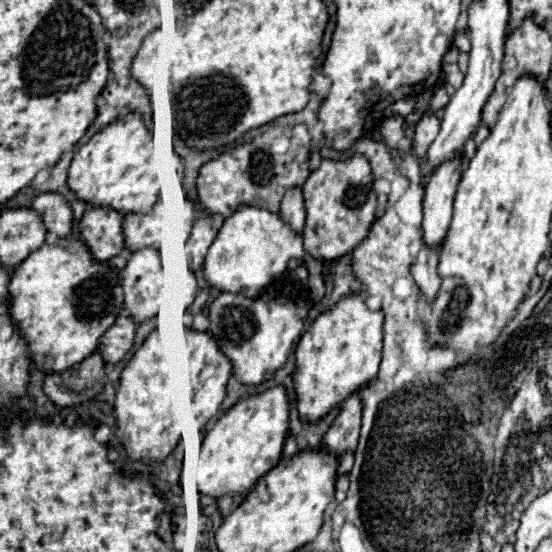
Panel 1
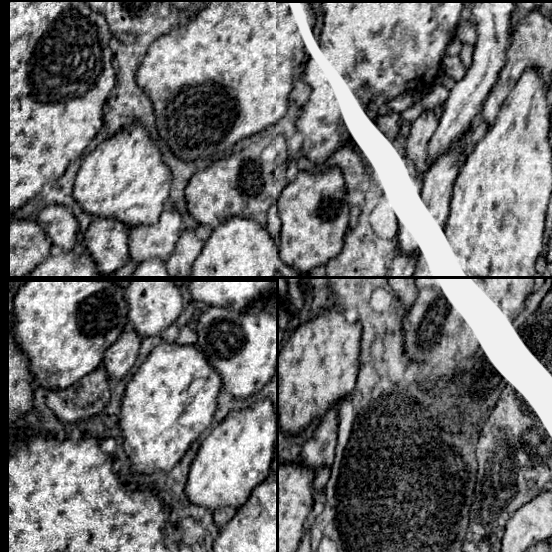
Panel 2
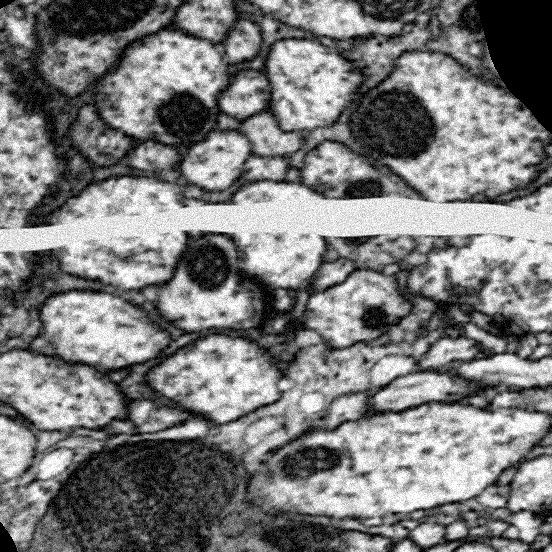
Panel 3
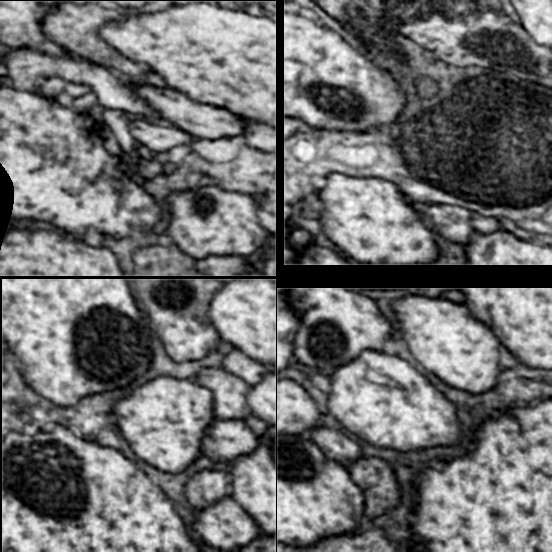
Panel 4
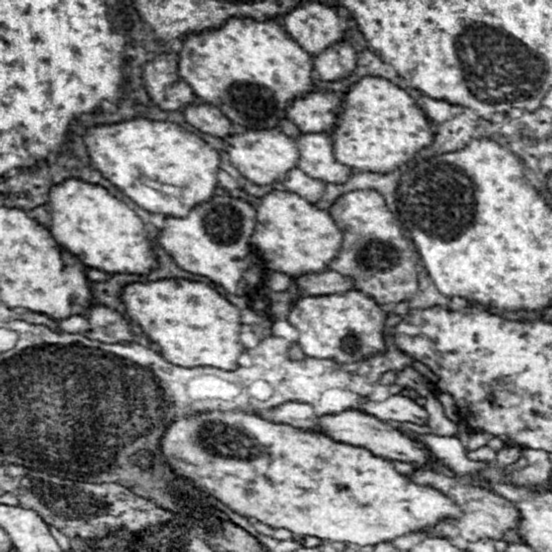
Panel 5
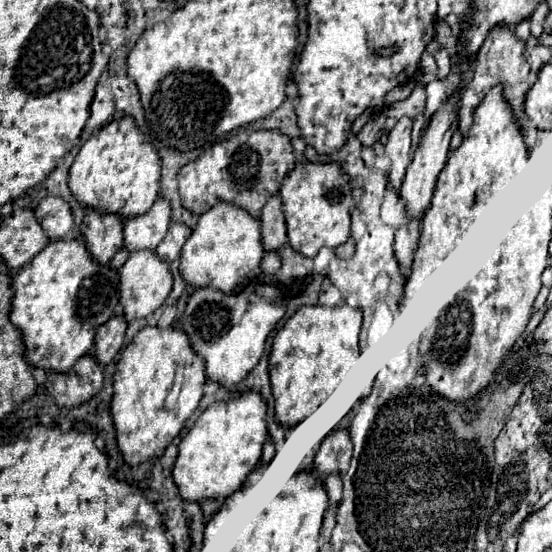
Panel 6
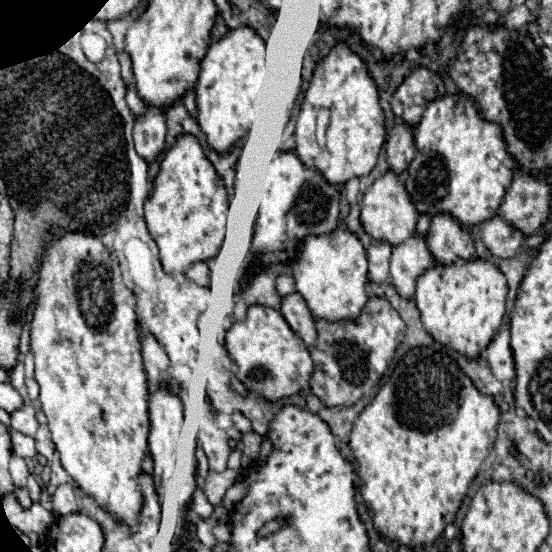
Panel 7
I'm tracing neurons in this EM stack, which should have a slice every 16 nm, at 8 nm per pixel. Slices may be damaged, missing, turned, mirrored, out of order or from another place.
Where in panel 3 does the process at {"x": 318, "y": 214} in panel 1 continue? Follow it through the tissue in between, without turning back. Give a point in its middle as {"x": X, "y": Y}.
{"x": 364, "y": 307}

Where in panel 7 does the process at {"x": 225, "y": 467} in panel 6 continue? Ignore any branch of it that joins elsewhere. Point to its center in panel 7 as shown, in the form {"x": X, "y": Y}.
{"x": 228, "y": 92}

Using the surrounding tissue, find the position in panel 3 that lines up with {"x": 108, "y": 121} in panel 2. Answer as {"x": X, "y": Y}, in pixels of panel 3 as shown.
{"x": 354, "y": 46}

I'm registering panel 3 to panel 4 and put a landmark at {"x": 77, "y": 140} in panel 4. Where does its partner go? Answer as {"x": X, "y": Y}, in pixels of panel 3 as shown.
{"x": 516, "y": 309}

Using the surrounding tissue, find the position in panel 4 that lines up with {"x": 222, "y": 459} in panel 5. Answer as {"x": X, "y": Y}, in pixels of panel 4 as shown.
{"x": 346, "y": 84}

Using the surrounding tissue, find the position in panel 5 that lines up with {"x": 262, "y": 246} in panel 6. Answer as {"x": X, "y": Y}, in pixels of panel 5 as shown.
{"x": 297, "y": 272}

